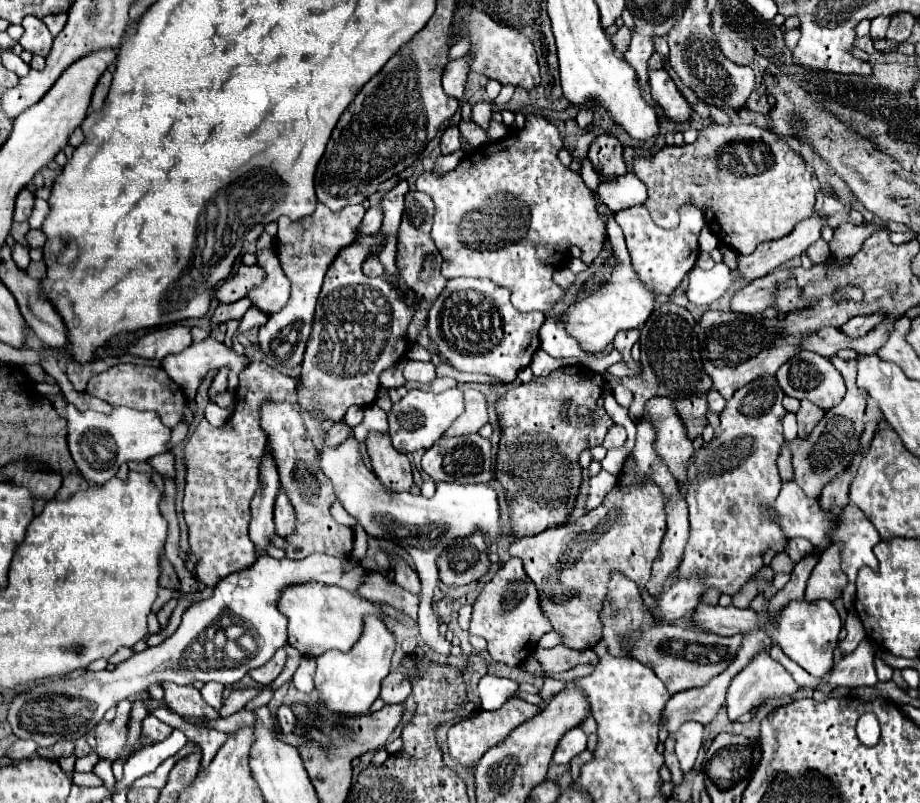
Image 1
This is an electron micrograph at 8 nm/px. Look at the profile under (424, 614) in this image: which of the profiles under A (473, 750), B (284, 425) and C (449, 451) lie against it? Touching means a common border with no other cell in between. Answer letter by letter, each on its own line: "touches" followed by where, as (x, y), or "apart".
A: apart
B: touches (325, 475)
C: touches (460, 483)

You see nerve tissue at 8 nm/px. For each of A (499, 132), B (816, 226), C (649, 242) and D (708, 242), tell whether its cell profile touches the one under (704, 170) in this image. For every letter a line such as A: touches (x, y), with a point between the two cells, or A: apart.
A: apart
B: touches (776, 238)
C: touches (677, 214)
D: touches (715, 233)

